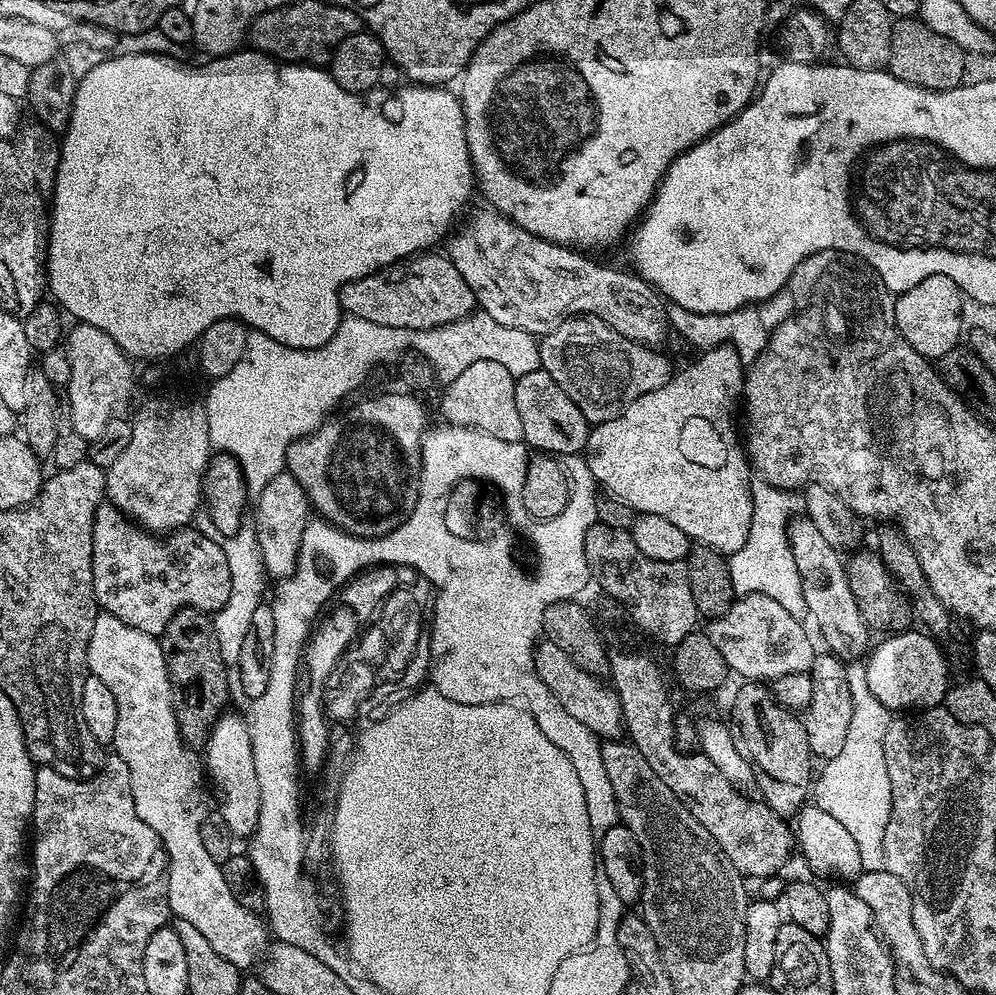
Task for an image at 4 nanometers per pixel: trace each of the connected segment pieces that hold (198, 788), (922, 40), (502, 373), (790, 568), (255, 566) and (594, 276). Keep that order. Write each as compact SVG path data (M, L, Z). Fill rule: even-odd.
M107 614L97 615L96 621L94 622L94 630L90 634L88 670L91 675L102 678L102 682L114 693L114 702L118 702L118 727L114 730L114 738L112 739L111 747L114 749L115 755L120 756L122 762L126 762L126 770L130 770L134 810L138 810L138 818L142 818L142 822L146 822L146 826L150 826L150 830L154 830L154 834L158 834L158 838L164 844L164 853L168 855L168 906L171 913L177 919L186 921L190 923L190 925L197 927L197 929L205 935L210 946L213 946L214 950L217 951L222 958L226 958L226 962L230 962L235 968L247 970L256 959L256 963L261 959L262 953L269 943L270 932L266 927L265 921L261 919L257 913L246 910L234 898L230 886L226 886L223 867L216 864L214 858L210 858L210 854L206 854L206 849L202 846L202 822L204 821L205 816L209 815L210 812L210 808L208 808L208 796L210 800L210 792L206 787L206 768L202 763L201 757L200 760L196 757L199 755L184 743L184 738L180 735L180 723L176 720L176 711L174 710L174 702L172 701L172 683L170 682L170 674L166 670L166 658L164 657L164 651L162 650L159 639L150 634L146 634L142 630L134 630L134 626L126 626L126 622L122 622L113 616Z
M900 18L893 23L890 34L890 58L887 71L894 78L906 82L910 86L925 88L928 92L941 92L951 88L959 88L965 83L964 60L966 53L950 38L942 38L942 34L930 30L919 18Z
M474 362L454 378L454 382L443 389L444 401L440 408L449 425L457 428L477 428L486 434L494 434L494 438L523 441L522 418L518 418L518 406L514 402L516 377L510 374L502 362Z
M763 478L753 479L750 530L740 549L731 553L727 562L737 597L763 594L766 598L774 598L778 606L790 610L792 616L804 618L808 616L808 607L806 598L802 598L802 578L798 578L798 566L794 566L794 554L788 541L792 507L798 504L797 497L795 500L792 496L795 495L791 491L777 490Z
M240 527L233 536L223 541L223 546L226 562L230 562L230 602L226 602L222 610L215 612L212 616L212 625L214 634L218 634L218 646L222 649L225 664L235 666L238 654L242 654L242 641L246 639L246 630L250 630L250 618L254 615L254 610L258 610L258 606L265 603L266 573L255 527Z
M484 206L481 212L467 213L468 221L461 223L446 240L446 255L454 262L454 270L466 278L466 286L474 294L479 311L510 326L514 330L526 330L537 338L553 332L569 316L593 316L602 318L618 334L635 344L660 346L670 336L670 325L665 301L659 292L647 284L635 271L619 272L616 268L607 268L591 260L591 255L572 246L552 244L549 240L539 240L524 228L519 228L513 220L503 216L491 206Z

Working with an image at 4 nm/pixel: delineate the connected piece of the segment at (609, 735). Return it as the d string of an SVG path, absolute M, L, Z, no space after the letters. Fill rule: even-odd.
M547 638L541 639L536 645L536 673L542 682L566 706L566 714L574 714L578 722L582 722L596 736L604 740L615 740L621 735L620 719L620 700L616 696L616 689L609 686L601 677L591 676L582 666L578 666L570 658L570 654L565 654L554 646ZM605 684L605 685L604 685Z

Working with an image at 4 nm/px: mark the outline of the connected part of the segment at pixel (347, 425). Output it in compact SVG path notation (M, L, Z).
M407 391L388 392L373 400L364 400L348 412L344 424L340 420L325 419L311 436L302 436L288 448L287 471L303 486L309 505L321 517L355 536L387 536L400 527L414 510L420 496L420 486L413 470L421 467L420 443L424 440L424 408Z

